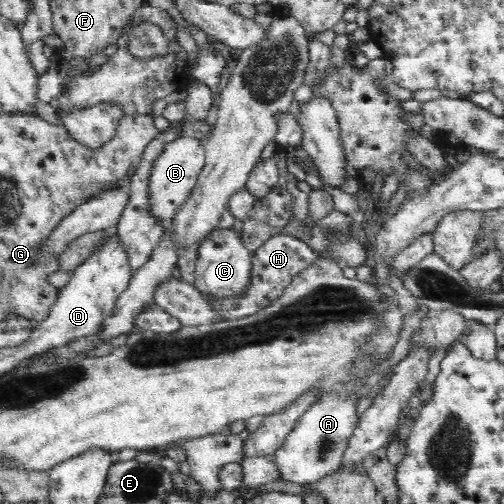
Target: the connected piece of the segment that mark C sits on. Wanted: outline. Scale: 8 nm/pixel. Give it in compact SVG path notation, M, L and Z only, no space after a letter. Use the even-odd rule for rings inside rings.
M214 229L203 239L198 251L193 285L203 295L218 299L231 299L244 294L249 287L252 270L252 254L234 229Z

